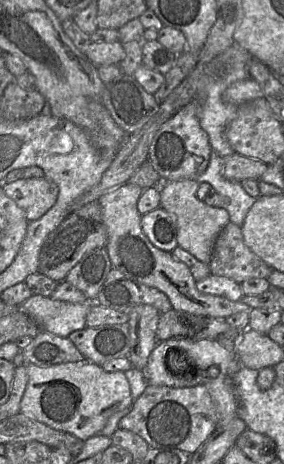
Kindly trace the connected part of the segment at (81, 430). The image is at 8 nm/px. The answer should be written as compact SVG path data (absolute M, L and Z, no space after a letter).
M93 362L61 363L49 367L25 363L25 367L28 382L20 412L84 442L100 434L113 414L133 404L130 385L122 371L107 372Z

